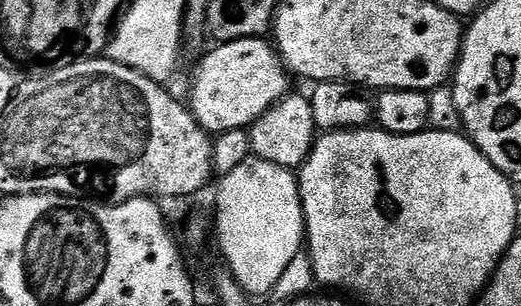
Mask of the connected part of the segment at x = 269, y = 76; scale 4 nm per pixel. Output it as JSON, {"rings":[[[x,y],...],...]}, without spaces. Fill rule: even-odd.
{"rings":[[[264,37],[226,41],[215,47],[201,59],[192,77],[192,114],[209,135],[248,129],[267,109],[288,96],[290,74],[275,44]]]}

